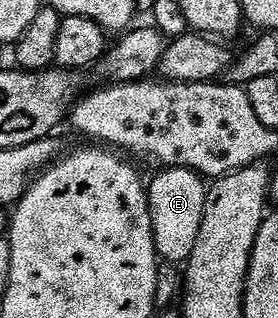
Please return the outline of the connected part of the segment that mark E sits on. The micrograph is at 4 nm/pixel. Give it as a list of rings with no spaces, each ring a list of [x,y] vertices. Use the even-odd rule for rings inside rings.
[[[165,168],[153,181],[148,181],[149,213],[155,238],[155,250],[166,264],[184,265],[199,242],[199,226],[203,226],[203,210],[207,184],[189,168]]]

